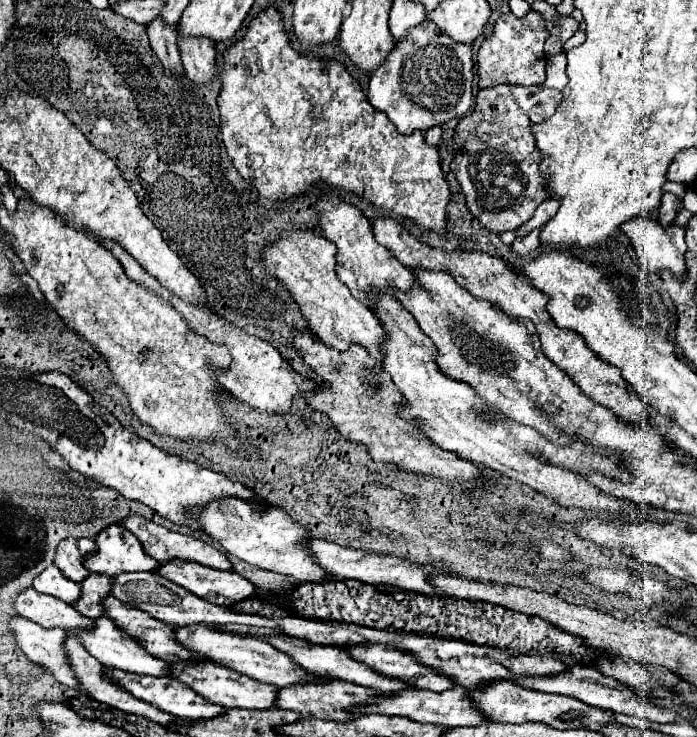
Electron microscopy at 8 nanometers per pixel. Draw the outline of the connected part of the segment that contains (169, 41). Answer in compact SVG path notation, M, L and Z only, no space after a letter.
M155 17L147 25L147 35L149 35L149 41L151 41L151 49L157 53L157 57L167 67L167 71L177 69L181 73L183 71L183 65L181 65L179 51L177 51L177 35L175 35L175 29L169 27L163 21L163 17Z

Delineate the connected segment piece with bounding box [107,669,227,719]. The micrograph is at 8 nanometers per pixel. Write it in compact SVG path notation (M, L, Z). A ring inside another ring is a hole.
M107 669L107 675L115 679L115 683L119 683L121 687L125 687L125 691L129 691L133 697L143 699L145 703L151 703L171 715L179 715L185 719L211 719L211 717L219 717L225 715L225 707L221 705L213 705L207 699L203 699L199 693L195 693L189 685L173 679L173 677L149 677L149 675L135 675L135 673L127 673L127 671L119 671L119 669Z

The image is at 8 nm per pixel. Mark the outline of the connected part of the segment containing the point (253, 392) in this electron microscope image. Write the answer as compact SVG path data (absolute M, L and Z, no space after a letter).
M103 239L101 245L115 255L115 259L121 263L121 267L125 269L125 275L131 281L137 281L139 285L143 285L147 289L153 289L157 295L161 295L163 299L167 299L179 313L183 313L183 317L187 319L187 323L191 323L195 327L195 331L199 331L199 335L211 339L211 343L225 345L229 349L229 353L231 353L231 365L229 365L227 371L223 371L219 375L219 383L223 383L225 391L229 391L231 395L235 395L237 399L249 403L251 407L255 407L259 411L267 411L267 413L275 413L275 415L285 415L285 413L291 411L291 403L293 403L293 397L297 393L315 389L315 383L309 381L309 379L305 379L305 377L301 377L301 375L297 375L289 367L289 363L285 363L285 359L279 355L279 351L275 347L271 347L267 341L263 341L263 339L259 339L255 335L249 335L247 331L235 327L227 319L217 317L209 309L195 307L193 303L187 303L187 301L179 299L169 289L161 287L159 281L155 277L151 277L119 243L115 243L111 239Z

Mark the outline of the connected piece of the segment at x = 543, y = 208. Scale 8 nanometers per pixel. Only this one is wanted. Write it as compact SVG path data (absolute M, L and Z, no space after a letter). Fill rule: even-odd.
M547 199L547 201L543 201L543 203L537 207L535 215L533 215L525 225L519 227L519 237L527 235L529 231L533 231L533 229L537 229L537 227L543 227L549 219L553 219L553 215L555 215L557 209L559 209L559 199Z

